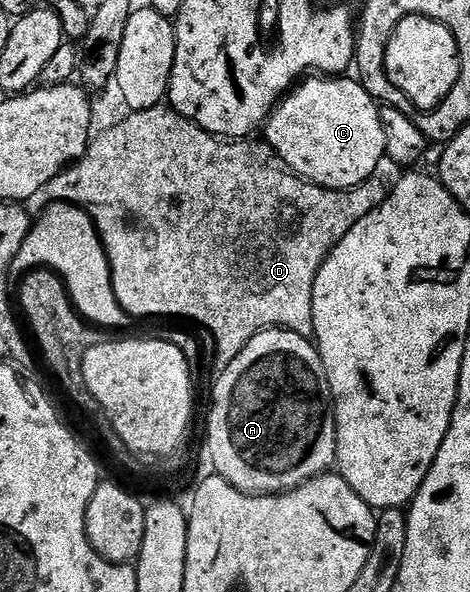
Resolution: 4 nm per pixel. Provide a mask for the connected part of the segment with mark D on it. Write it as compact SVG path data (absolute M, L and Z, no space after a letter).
M159 107L156 109L139 109L137 111L130 111L125 114L127 117L123 121L115 123L111 129L106 129L102 134L95 136L90 144L86 147L86 153L83 157L79 157L73 165L65 168L62 172L52 178L46 184L44 190L45 196L50 196L51 202L65 201L68 205L75 205L78 209L83 209L87 215L92 219L92 223L98 232L98 238L102 241L102 245L106 249L106 257L110 261L110 278L114 284L114 294L119 303L122 304L123 309L131 318L134 317L187 317L190 321L199 321L208 332L214 333L214 345L218 348L218 366L219 370L226 369L228 363L232 363L232 359L236 359L236 355L240 355L240 351L244 351L244 347L257 334L262 333L266 329L291 329L296 335L301 337L313 338L314 336L314 320L312 319L312 291L314 290L314 280L320 271L322 264L326 262L327 255L330 254L336 247L336 243L340 243L340 239L344 239L344 235L348 235L348 231L352 231L352 227L356 227L356 223L360 223L360 219L364 219L364 215L368 215L372 211L376 211L376 207L380 207L380 203L386 201L388 192L388 185L381 181L381 176L375 175L369 177L364 183L360 183L351 189L325 189L323 185L311 185L308 181L303 181L296 173L291 173L289 169L283 167L276 160L269 145L263 143L261 140L246 140L246 139L223 139L214 136L213 133L205 133L204 130L198 126L195 121L188 117L181 117L176 110L169 107Z

